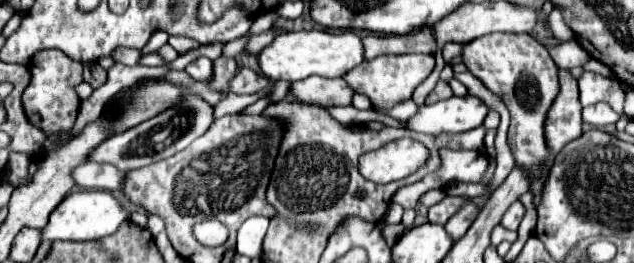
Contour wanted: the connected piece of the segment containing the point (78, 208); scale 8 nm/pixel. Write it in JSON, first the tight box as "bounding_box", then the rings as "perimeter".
{"bounding_box":[41,191,129,241],"perimeter":[[[79,191],[67,195],[57,209],[51,213],[49,223],[41,229],[41,237],[47,241],[93,241],[113,235],[119,225],[129,219],[129,211],[123,207],[123,203],[111,195],[109,191]]]}

